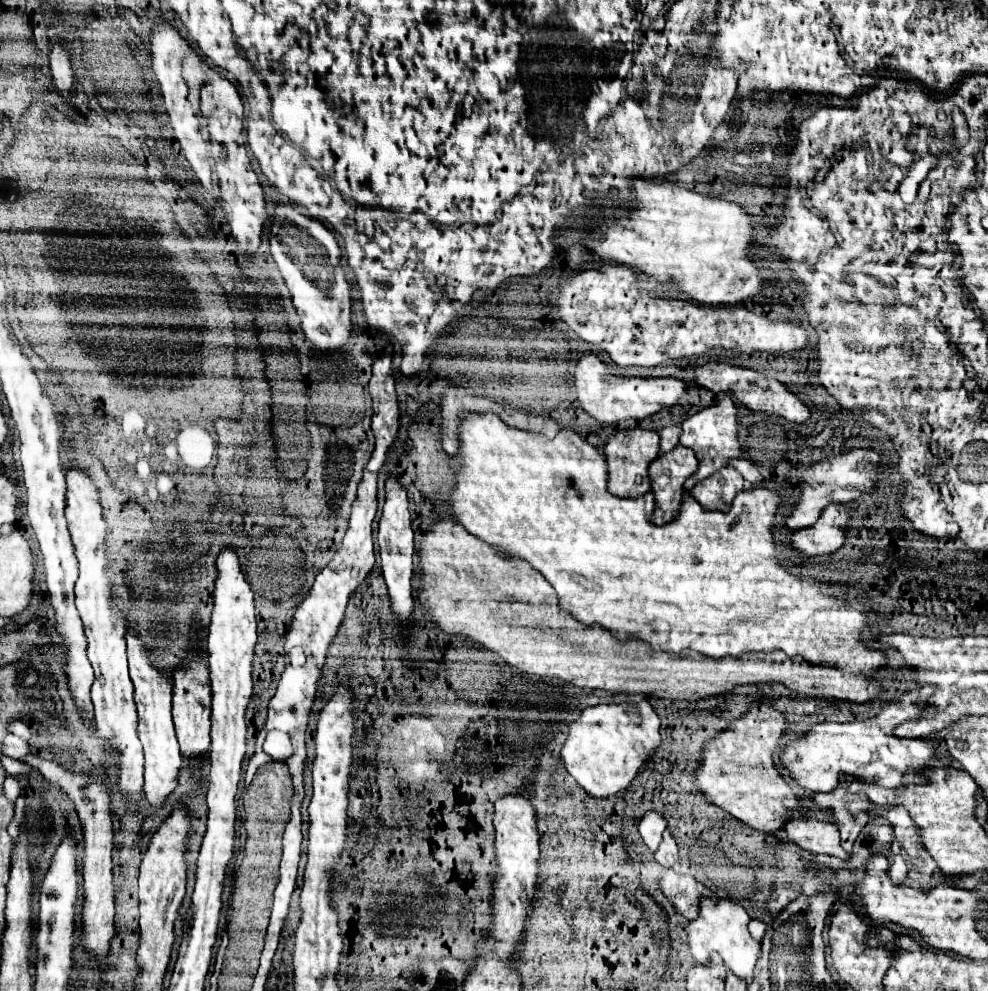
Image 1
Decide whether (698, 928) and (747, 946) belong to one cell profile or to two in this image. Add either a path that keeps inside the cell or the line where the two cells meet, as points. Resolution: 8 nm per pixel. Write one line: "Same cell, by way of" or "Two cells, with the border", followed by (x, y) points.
Same cell, by way of (747, 947)

